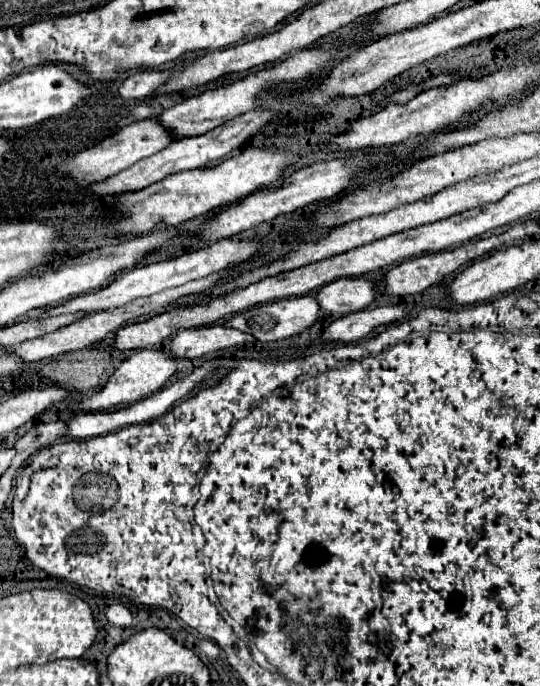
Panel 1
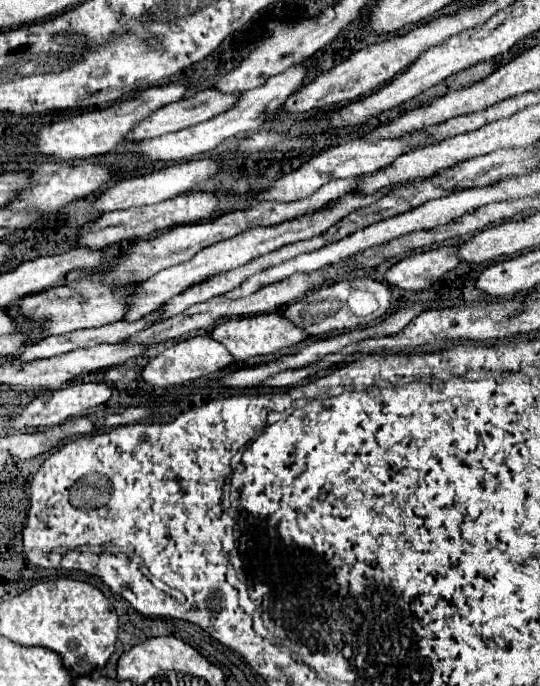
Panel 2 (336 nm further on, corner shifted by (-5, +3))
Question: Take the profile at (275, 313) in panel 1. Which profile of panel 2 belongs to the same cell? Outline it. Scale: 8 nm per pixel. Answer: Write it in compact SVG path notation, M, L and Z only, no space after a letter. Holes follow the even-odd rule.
M363 276L363 280L361 278L353 278L353 280L345 278L345 280L335 282L335 284L327 284L327 286L315 288L315 298L307 296L307 298L303 298L303 300L287 306L287 310L283 314L289 316L291 320L295 320L297 328L303 328L311 336L323 336L323 334L333 332L333 330L339 330L339 332L343 332L343 330L355 330L359 326L375 322L375 320L383 318L389 308L391 308L391 288L389 288L389 284L373 280L369 276ZM355 292L369 292L371 298L375 300L375 306L365 316L355 314L353 308L351 308L351 304L349 304L349 298Z

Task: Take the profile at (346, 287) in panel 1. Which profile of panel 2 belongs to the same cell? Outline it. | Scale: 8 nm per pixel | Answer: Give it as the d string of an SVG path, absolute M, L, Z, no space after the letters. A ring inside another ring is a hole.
M441 246L399 260L387 270L387 282L405 290L427 290L459 264L461 260L457 256L457 246Z

